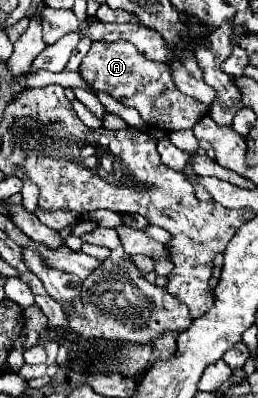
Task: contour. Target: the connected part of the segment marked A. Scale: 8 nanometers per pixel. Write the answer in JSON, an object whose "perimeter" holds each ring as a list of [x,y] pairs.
{"perimeter":[[[94,41],[86,57],[82,59],[80,75],[94,89],[110,93],[114,99],[118,99],[126,107],[134,107],[150,127],[156,127],[162,131],[192,129],[196,121],[200,121],[200,117],[204,117],[208,111],[204,103],[176,89],[166,63],[148,61],[128,41],[114,41],[114,43]]]}

